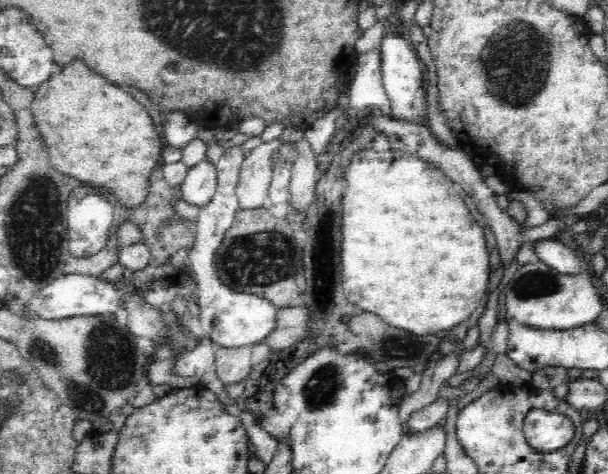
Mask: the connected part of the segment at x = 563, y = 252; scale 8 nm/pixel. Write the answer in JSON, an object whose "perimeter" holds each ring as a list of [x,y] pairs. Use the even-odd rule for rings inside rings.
{"perimeter":[[[559,240],[536,241],[537,258],[548,267],[558,270],[561,274],[578,274],[586,264],[577,254]]]}

